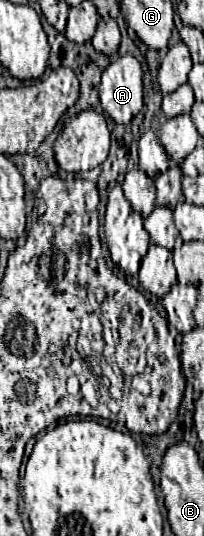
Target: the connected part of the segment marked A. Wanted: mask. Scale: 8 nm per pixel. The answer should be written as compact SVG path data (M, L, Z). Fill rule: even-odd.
M129 54L115 58L103 72L99 98L103 112L115 124L129 124L143 108L141 76L141 64Z

